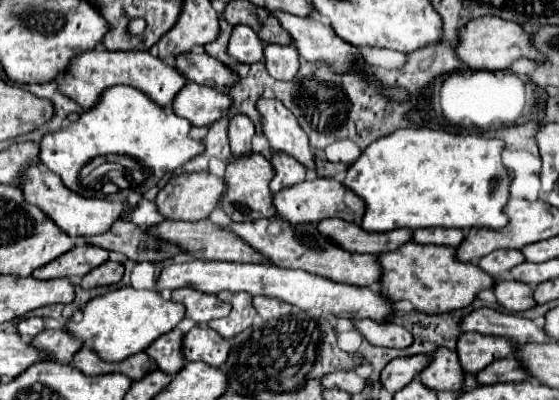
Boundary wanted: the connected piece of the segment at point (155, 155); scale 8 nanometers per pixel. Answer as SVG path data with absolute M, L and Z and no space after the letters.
M115 85L101 93L99 101L79 115L77 121L71 121L67 127L47 133L41 139L39 161L53 173L57 173L63 185L83 196L97 196L97 191L79 187L79 171L97 155L127 155L137 163L145 163L145 179L149 183L159 183L163 175L175 171L195 155L203 151L203 143L189 135L191 123L183 117L177 117L171 107L159 107L141 91L133 87Z

